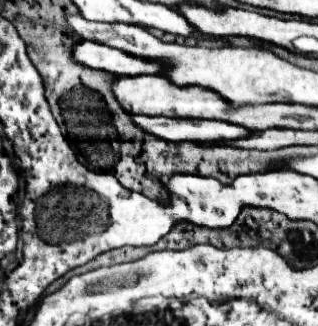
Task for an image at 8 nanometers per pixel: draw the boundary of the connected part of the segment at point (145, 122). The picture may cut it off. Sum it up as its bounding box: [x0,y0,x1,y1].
[133,115,251,141]

